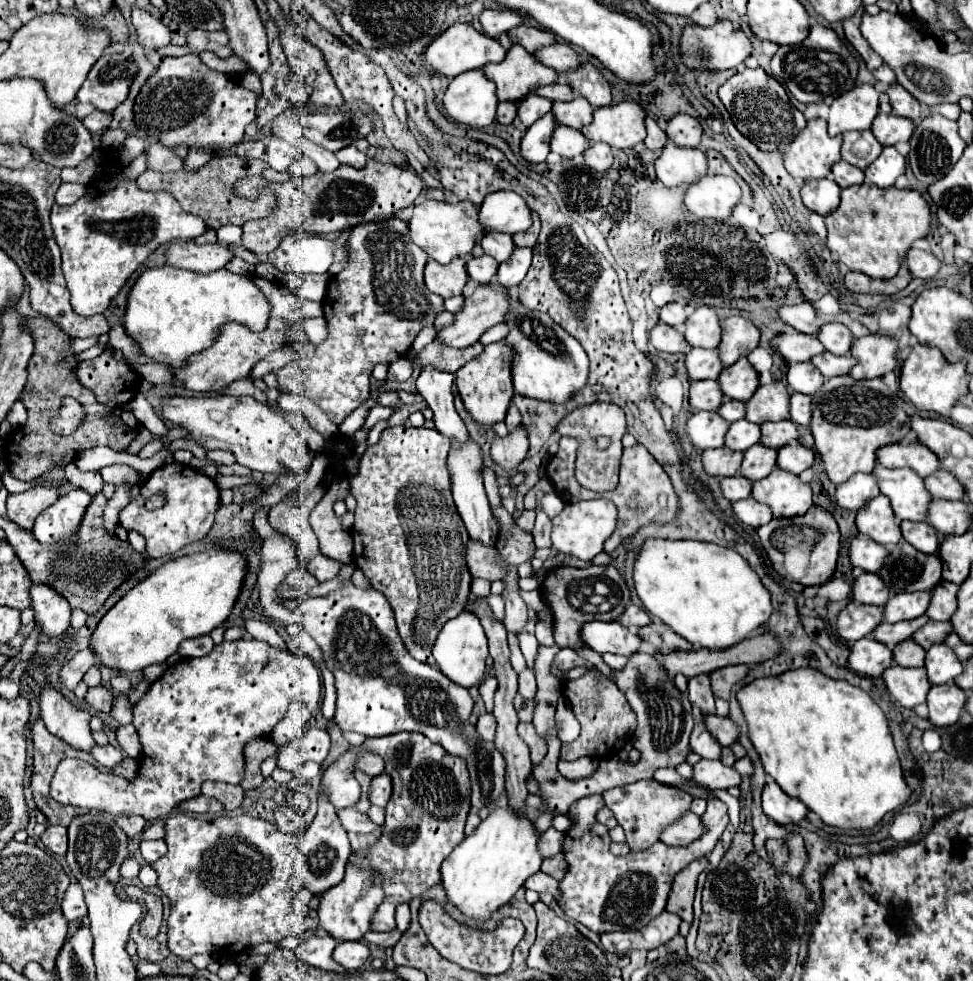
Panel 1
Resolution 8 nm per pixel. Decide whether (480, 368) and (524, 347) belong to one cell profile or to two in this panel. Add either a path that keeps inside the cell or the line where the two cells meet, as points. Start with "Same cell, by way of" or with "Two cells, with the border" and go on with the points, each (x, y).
Two cells, with the border (505, 340), (514, 349), (514, 361), (512, 372), (514, 394)

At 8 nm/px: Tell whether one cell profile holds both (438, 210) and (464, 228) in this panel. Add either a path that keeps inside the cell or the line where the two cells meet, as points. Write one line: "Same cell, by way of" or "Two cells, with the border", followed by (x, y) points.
Same cell, by way of (451, 221)

